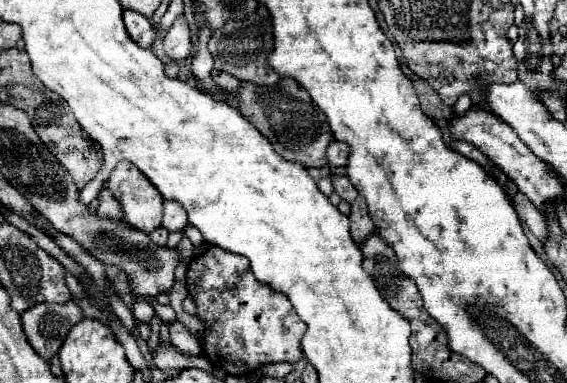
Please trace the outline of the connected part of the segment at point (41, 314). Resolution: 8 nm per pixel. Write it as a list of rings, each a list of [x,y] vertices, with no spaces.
[[[75,302],[37,304],[21,314],[29,344],[47,360],[55,356],[69,330],[83,318]]]

